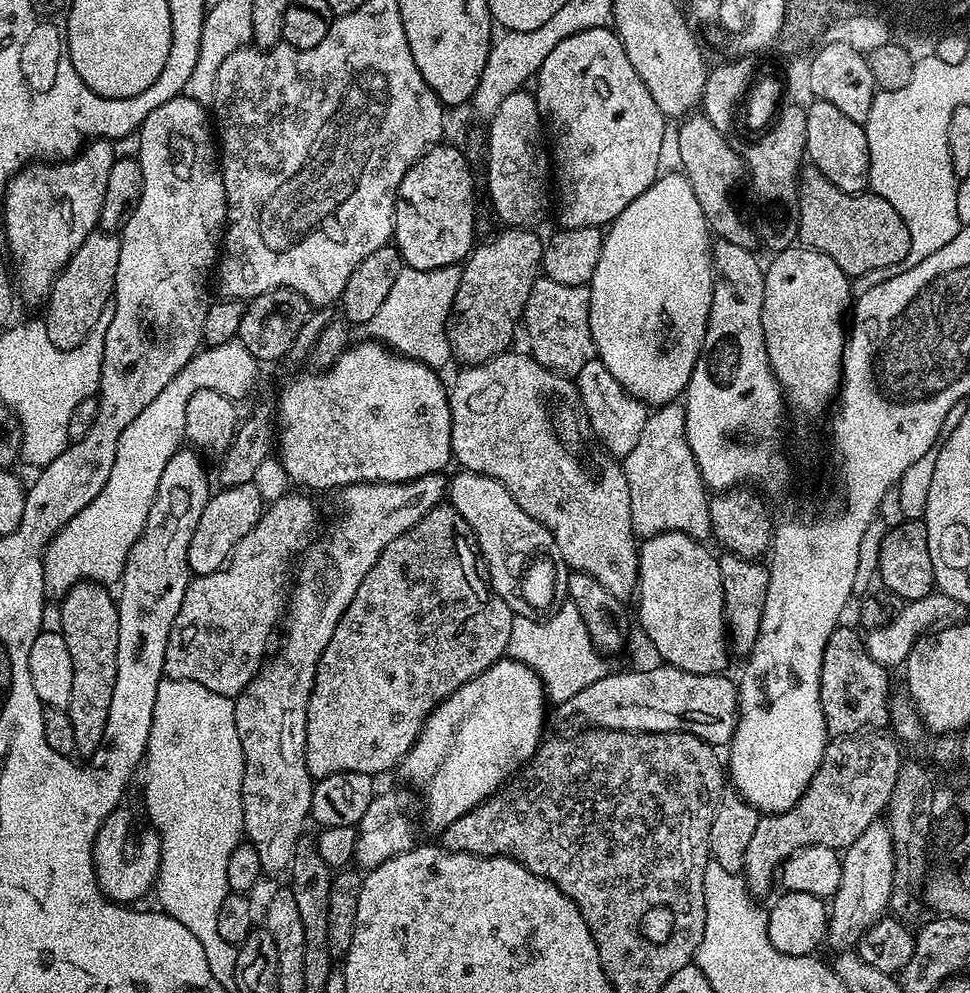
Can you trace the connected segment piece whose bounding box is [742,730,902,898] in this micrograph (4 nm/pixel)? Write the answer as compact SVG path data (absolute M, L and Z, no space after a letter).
M869 730L856 732L853 736L838 736L829 739L824 748L824 760L814 774L812 784L798 798L796 805L785 812L773 812L761 815L758 826L754 826L754 838L750 838L750 846L744 851L744 883L753 897L761 898L772 888L772 880L777 879L778 869L789 856L798 850L821 844L827 848L847 850L851 844L858 842L862 830L875 823L887 809L894 782L898 782L898 770L902 763L901 745L887 731Z

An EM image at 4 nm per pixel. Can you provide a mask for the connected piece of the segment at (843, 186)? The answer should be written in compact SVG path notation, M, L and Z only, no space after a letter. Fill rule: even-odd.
M813 99L811 103L807 105L806 114L807 159L815 168L822 170L838 190L865 191L869 187L870 146L866 142L864 125L846 118L846 114L842 114L838 106L830 106L830 102Z

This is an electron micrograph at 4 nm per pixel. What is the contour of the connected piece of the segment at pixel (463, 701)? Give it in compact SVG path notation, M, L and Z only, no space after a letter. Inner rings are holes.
M505 658L494 662L494 666L482 670L482 674L478 674L473 680L466 682L458 690L454 690L449 696L444 697L444 699L429 712L428 718L420 730L420 736L402 761L402 769L404 768L405 778L408 779L410 783L417 784L417 786L420 787L420 792L424 795L425 802L428 803L428 824L430 827L436 828L435 830L443 830L446 826L450 826L450 822L462 818L462 814L466 814L472 808L477 808L483 800L488 799L489 796L500 791L505 781L513 774L519 772L520 769L532 759L532 755L536 753L536 749L540 747L542 737L545 735L545 733L543 734L544 724L546 728L544 704L546 705L544 687L538 678L538 674L534 674L534 670L530 670L530 666L526 666L522 662Z

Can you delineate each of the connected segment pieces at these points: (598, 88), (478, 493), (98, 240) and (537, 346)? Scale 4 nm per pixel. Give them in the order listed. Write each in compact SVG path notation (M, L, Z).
M611 27L591 28L582 30L554 46L550 54L542 62L540 71L534 77L534 95L536 105L540 111L541 121L546 129L547 139L550 141L550 160L554 165L554 196L560 199L560 228L600 228L601 226L611 225L642 194L649 186L661 175L660 155L664 152L664 124L666 117L662 110L658 110L658 105L654 103L654 97L650 95L650 90L646 90L646 82L638 78L638 73L634 71L634 66L630 66L630 58L626 58L626 50L622 42L616 36Z
M460 470L457 473L453 480L447 481L446 496L452 507L456 508L458 514L462 514L462 518L466 518L466 522L472 527L476 546L480 549L483 563L486 565L489 585L507 602L515 615L532 616L534 609L520 593L520 579L526 565L524 552L528 553L528 556L539 553L540 560L552 562L558 570L565 567L564 560L556 553L556 543L550 530L530 518L530 514L526 514L526 510L522 510L522 506L514 502L510 490L506 490L502 482L477 472Z
M97 230L88 235L86 242L78 246L70 262L66 262L66 266L52 284L52 291L46 301L48 316L43 317L50 341L55 346L72 348L83 342L90 322L102 314L102 306L116 291L119 253L119 235Z
M538 278L530 290L530 298L526 298L526 306L522 317L522 332L528 335L530 355L538 363L553 372L574 374L586 366L596 356L594 338L590 334L590 290L587 286L562 286L562 282L554 282L547 278Z

